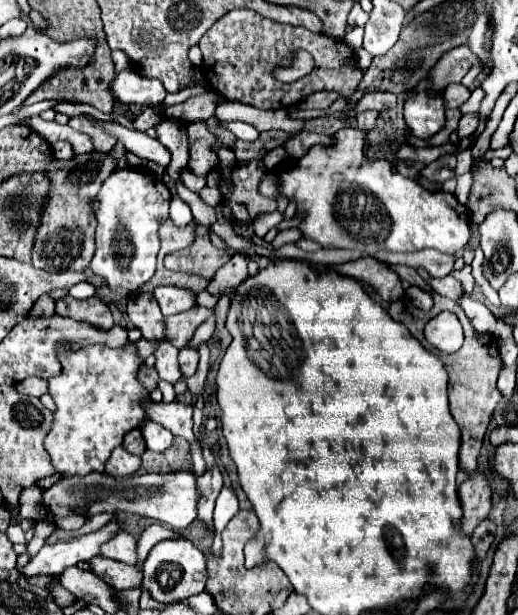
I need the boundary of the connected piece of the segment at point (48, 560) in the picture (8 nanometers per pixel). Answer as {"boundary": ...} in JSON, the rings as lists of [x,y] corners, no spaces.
{"boundary":[[[108,522],[102,530],[80,536],[70,542],[56,542],[52,546],[44,546],[24,568],[22,574],[26,578],[48,574],[58,576],[64,568],[74,566],[78,562],[88,562],[90,558],[100,554],[100,544],[112,538],[112,532],[118,532],[120,524]]]}

